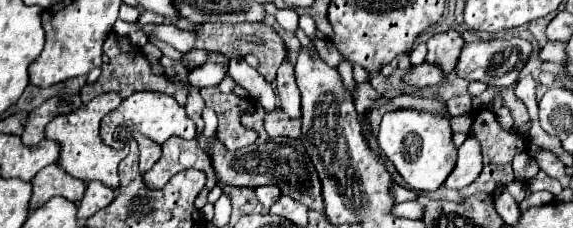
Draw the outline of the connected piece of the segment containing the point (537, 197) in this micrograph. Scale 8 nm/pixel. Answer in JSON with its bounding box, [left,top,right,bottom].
[519,191,555,212]

